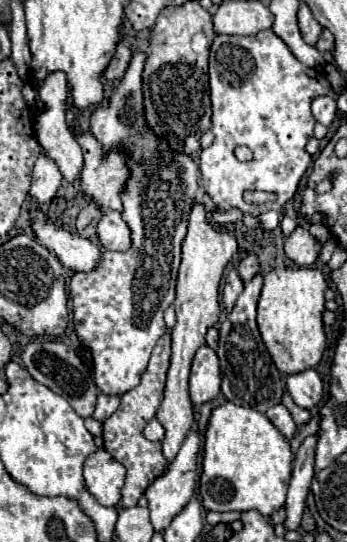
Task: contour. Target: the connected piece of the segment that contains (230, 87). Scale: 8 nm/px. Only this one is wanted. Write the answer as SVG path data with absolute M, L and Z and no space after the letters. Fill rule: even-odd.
M272 30L258 32L254 36L216 36L210 46L210 102L212 102L212 146L204 148L200 154L200 172L204 192L212 198L212 202L222 210L238 208L242 214L260 214L268 210L280 210L296 192L300 178L304 176L308 164L312 162L306 152L306 142L314 130L314 116L310 112L310 104L320 94L330 92L330 84L322 72L306 68L296 60L296 56L288 50L288 46L278 38ZM236 146L248 146L252 150L250 162L240 162L234 156ZM246 190L268 190L276 192L276 200L264 206L246 204L242 194Z

